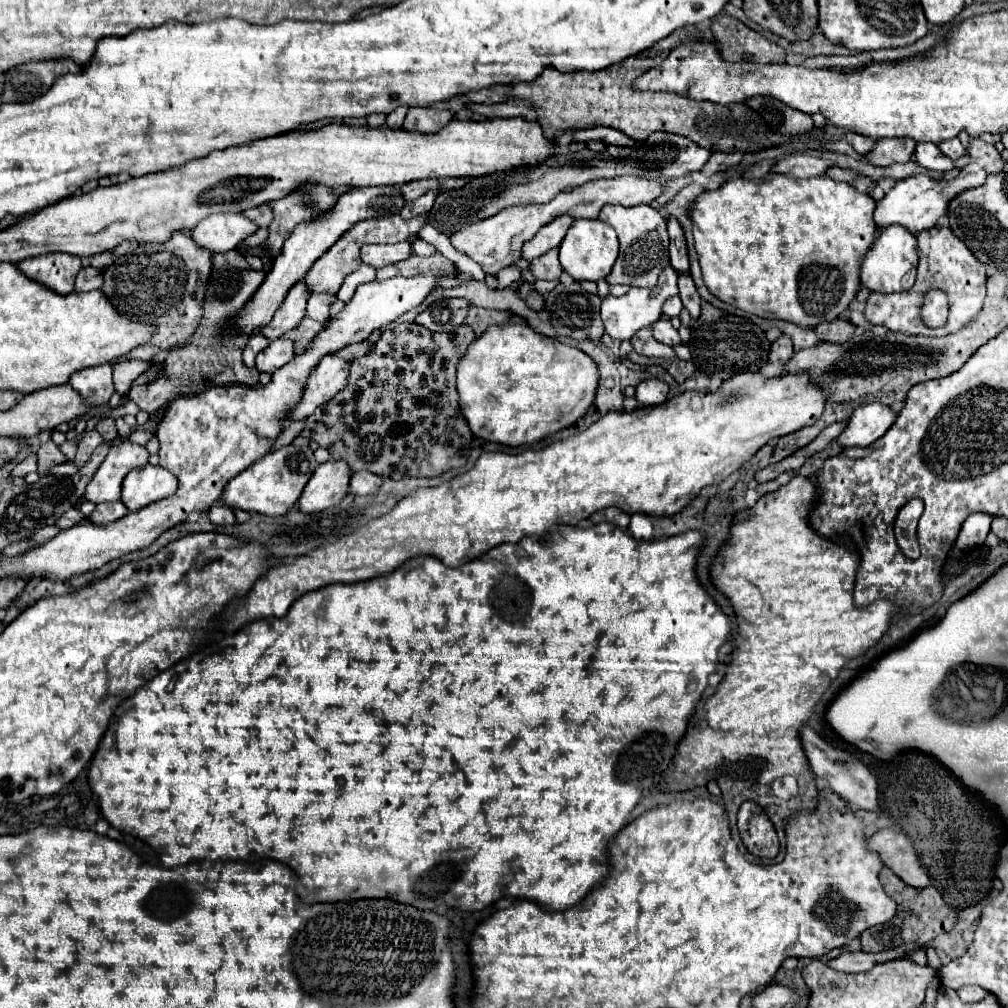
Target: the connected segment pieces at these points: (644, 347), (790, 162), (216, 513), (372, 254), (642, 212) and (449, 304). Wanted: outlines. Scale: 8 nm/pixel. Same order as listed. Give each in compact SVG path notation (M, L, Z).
M646 326L646 328L640 328L632 338L630 338L630 344L636 352L648 356L648 358L664 358L664 360L672 360L676 358L674 354L674 348L672 346L666 346L662 342L658 342L654 336L652 336L652 326Z
M792 154L788 158L778 160L772 170L780 172L780 174L790 174L790 176L796 176L796 178L812 178L812 176L826 174L826 170L830 166L834 166L834 162L818 158L818 156Z
M224 504L212 506L212 508L208 510L208 516L210 516L210 520L212 520L216 526L230 526L230 524L234 524L234 512L232 512L232 508L228 508L228 506L224 506Z
M364 244L360 250L362 262L370 264L372 268L382 268L388 264L396 264L406 258L398 258L398 246L378 246L378 244Z
M638 204L632 208L624 206L604 206L598 216L602 222L610 224L620 240L620 256L608 274L608 284L628 284L628 286L646 286L652 288L658 280L658 274L668 266L668 232L666 218L648 204Z
M444 298L430 304L424 312L416 316L416 324L426 326L436 332L450 332L464 324L468 312L468 300L464 298Z

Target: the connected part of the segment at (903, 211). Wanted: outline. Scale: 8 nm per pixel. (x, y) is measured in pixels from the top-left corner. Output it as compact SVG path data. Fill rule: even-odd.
M970 162L966 168L960 170L960 174L950 180L946 186L940 186L938 180L932 180L928 176L912 176L912 178L906 178L906 180L900 180L896 182L896 186L886 192L886 196L876 204L876 210L874 210L874 222L878 228L886 228L886 226L892 226L892 224L898 224L898 226L904 226L908 232L912 234L918 234L922 230L928 230L932 228L938 218L942 214L946 214L946 208L948 208L948 202L952 200L952 196L968 190L968 188L976 188L976 186L982 186L986 182L986 172L976 164L976 162Z

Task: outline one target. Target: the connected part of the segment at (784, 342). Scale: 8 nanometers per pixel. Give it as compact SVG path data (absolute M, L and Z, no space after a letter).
M780 336L776 342L772 342L772 352L770 352L770 362L782 362L786 364L794 354L792 340L788 336Z

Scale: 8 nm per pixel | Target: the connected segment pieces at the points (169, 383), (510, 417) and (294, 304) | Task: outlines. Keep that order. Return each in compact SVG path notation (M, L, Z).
M238 250L214 254L212 272L204 296L204 314L200 326L194 332L194 340L184 348L172 350L164 360L158 378L144 386L132 386L128 398L134 400L140 406L140 410L154 414L174 398L204 392L208 386L226 386L226 384L258 386L260 372L256 368L246 368L242 362L242 350L250 334L232 328L230 322L248 304L248 300L256 294L262 282L264 282L264 272L254 272Z
M518 322L490 326L468 346L468 352L456 364L458 406L472 434L488 442L498 442L506 446L536 444L546 436L576 424L576 420L582 418L592 406L596 384L598 368L588 354L582 354L578 348L572 348L568 344L550 340L534 332L528 324Z
M302 282L294 284L288 290L288 294L286 294L284 302L280 304L280 308L276 310L274 318L268 324L264 324L262 328L258 328L256 334L262 334L268 340L276 340L284 332L296 328L296 324L300 324L300 320L306 314L306 300L308 300L308 292L306 292L304 284Z

